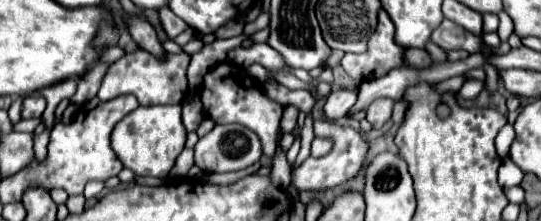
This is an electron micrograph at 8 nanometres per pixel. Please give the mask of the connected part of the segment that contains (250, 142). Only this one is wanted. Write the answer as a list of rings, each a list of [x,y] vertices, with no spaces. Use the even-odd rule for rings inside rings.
[[[237,123],[231,125],[215,125],[205,137],[201,137],[195,145],[195,165],[203,173],[227,173],[227,171],[239,171],[245,167],[255,165],[263,155],[259,137]]]

